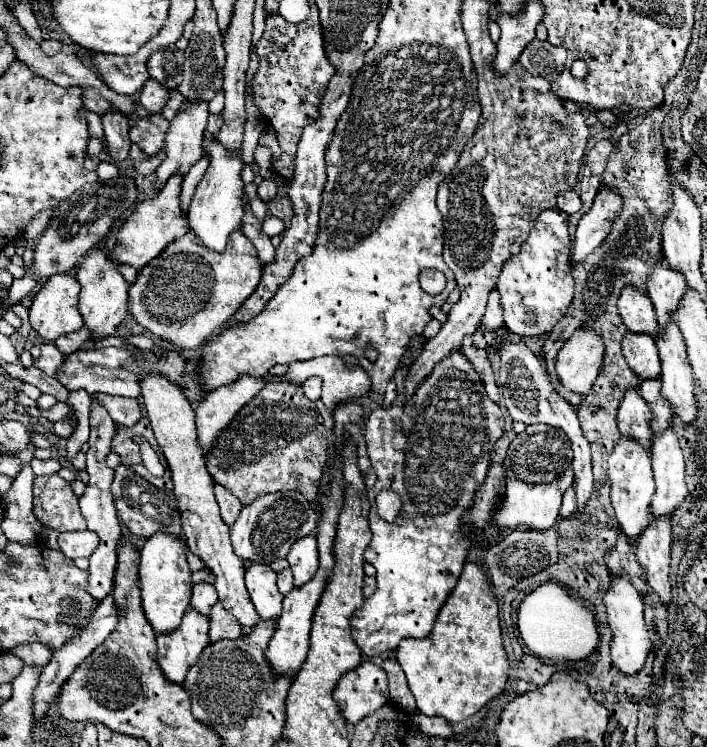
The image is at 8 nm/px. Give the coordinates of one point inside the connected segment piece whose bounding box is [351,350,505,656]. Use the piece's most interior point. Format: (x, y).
(433, 451)

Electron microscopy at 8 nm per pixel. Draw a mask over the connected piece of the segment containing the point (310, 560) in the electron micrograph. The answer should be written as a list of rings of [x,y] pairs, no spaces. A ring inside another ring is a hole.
[[[309,534],[293,544],[293,548],[287,554],[295,588],[307,584],[311,578],[315,578],[319,570],[319,556],[317,556],[317,540],[315,534]]]

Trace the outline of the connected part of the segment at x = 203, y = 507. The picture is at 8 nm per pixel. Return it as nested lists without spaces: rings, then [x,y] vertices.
[[[151,374],[141,382],[141,398],[147,410],[147,418],[151,422],[151,428],[155,432],[157,444],[161,452],[167,458],[171,478],[173,478],[173,494],[177,498],[177,506],[181,512],[181,526],[183,526],[183,538],[191,552],[195,552],[201,560],[205,560],[205,566],[217,576],[215,590],[219,596],[219,602],[223,608],[233,614],[241,624],[241,634],[247,636],[255,624],[259,624],[259,614],[253,608],[253,602],[245,588],[245,562],[235,556],[231,540],[229,540],[229,528],[221,520],[219,506],[213,496],[213,480],[205,468],[203,450],[197,440],[195,430],[195,410],[187,396],[173,386],[165,376]]]

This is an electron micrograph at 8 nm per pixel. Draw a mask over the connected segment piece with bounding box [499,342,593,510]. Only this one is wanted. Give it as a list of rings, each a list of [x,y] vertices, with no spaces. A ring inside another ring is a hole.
[[[503,342],[501,344],[501,396],[503,402],[509,410],[509,416],[517,422],[523,424],[549,424],[555,428],[561,428],[575,452],[573,458],[573,472],[575,472],[575,498],[577,498],[577,508],[583,510],[585,502],[591,498],[591,490],[593,490],[593,474],[591,474],[591,448],[589,442],[585,440],[585,436],[581,434],[581,426],[577,420],[575,410],[555,392],[555,388],[551,386],[541,360],[533,356],[533,352],[525,346],[525,344],[513,344],[513,342]]]

